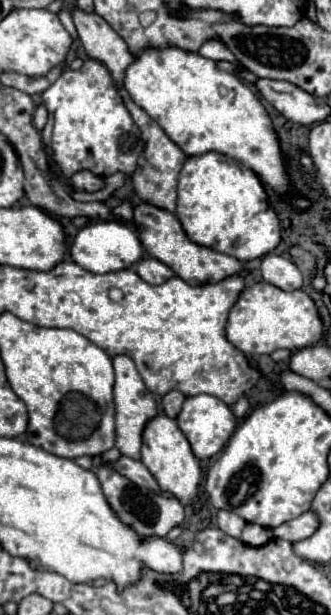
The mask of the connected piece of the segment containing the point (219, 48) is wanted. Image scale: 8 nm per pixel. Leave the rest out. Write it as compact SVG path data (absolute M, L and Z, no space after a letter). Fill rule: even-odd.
M212 38L212 40L206 40L204 44L202 44L202 48L200 48L200 54L204 56L204 58L210 58L210 60L226 60L226 62L232 62L238 70L244 70L242 68L242 64L240 64L240 60L236 60L236 56L232 56L232 52L230 52L230 48L222 42L222 40L216 40L216 38Z

